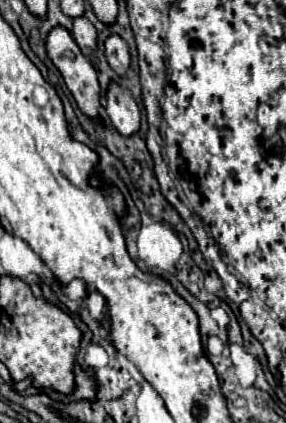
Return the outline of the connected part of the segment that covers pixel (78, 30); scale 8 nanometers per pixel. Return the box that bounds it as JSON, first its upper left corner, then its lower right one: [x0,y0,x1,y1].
[73,16,97,56]

